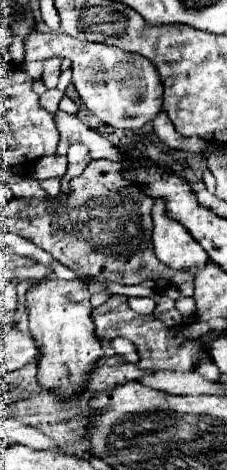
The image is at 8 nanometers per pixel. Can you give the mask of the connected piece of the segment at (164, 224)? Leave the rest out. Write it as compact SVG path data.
M154 201L152 219L154 251L164 265L178 271L196 271L210 261L208 253L200 247L200 243L196 243L182 225L178 225L174 219L166 215L164 201Z

